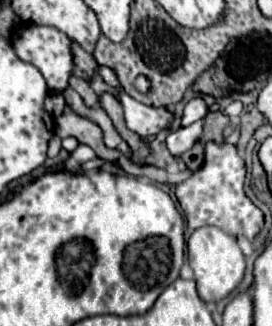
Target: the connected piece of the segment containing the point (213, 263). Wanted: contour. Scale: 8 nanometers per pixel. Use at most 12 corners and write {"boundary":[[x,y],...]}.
{"boundary":[[204,226],[188,238],[188,262],[204,302],[244,278],[234,236]]}

